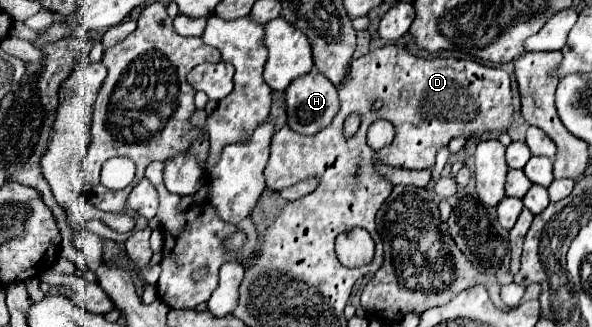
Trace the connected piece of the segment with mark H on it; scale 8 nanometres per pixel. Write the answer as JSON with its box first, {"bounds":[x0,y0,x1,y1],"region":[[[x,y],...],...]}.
{"bounds":[286,71,338,135],"region":[[[312,71],[288,87],[286,105],[286,125],[300,135],[314,135],[328,127],[338,113],[338,89],[322,73]]]}

